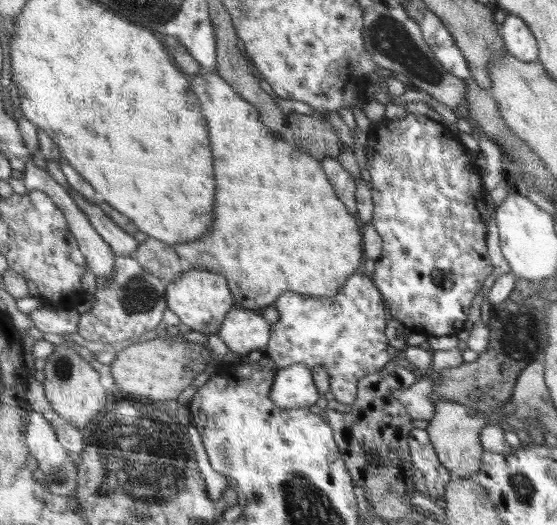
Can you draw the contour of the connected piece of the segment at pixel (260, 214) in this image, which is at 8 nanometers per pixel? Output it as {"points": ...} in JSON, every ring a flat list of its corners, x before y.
{"points":[[196,75,192,78,192,91,198,97,202,115,206,119,207,129,209,134,210,149,212,149,212,159,214,159,214,225,208,228,208,234,204,234,202,238,196,238,190,242,184,242,180,245,174,245,179,259,184,259,184,265,190,271,209,270,218,272,220,276,226,277,230,282,231,292,235,298,237,307,246,309,267,308,268,305,273,305,274,301,278,301,283,294,294,292,297,294,308,294,310,296,318,296,320,298,331,298,343,289,348,279,356,273,360,261,362,261,362,237,358,231,356,221,350,217,350,212,347,205,339,199,338,193,332,187,330,180,327,178,326,172,323,170,322,163,314,156,301,151,296,146,295,142,289,137,283,137,270,130,266,125,263,125,259,115,258,108,248,103,243,96,237,93,234,88,222,76,218,75]]}

